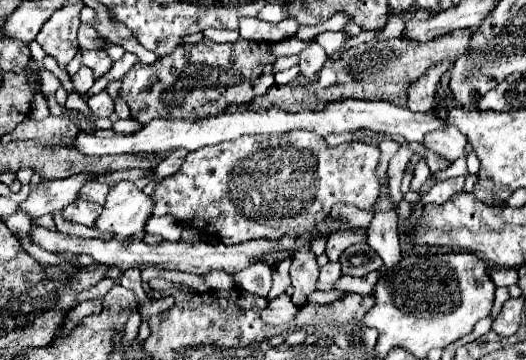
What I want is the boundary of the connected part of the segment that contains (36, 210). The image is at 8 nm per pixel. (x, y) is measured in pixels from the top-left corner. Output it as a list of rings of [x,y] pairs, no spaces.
[[[71,175],[67,179],[53,179],[53,181],[41,181],[39,185],[31,187],[31,193],[25,201],[19,203],[17,211],[27,213],[33,221],[45,213],[55,213],[67,207],[77,199],[77,193],[81,185],[91,179],[91,175]]]

